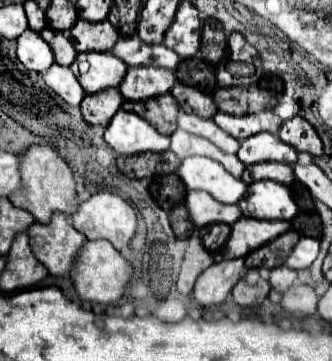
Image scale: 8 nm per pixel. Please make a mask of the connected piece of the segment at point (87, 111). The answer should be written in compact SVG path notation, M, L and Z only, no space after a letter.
M107 88L97 94L85 96L85 100L81 102L81 114L89 124L107 126L111 118L117 114L117 110L121 110L123 102L125 100L119 88Z

